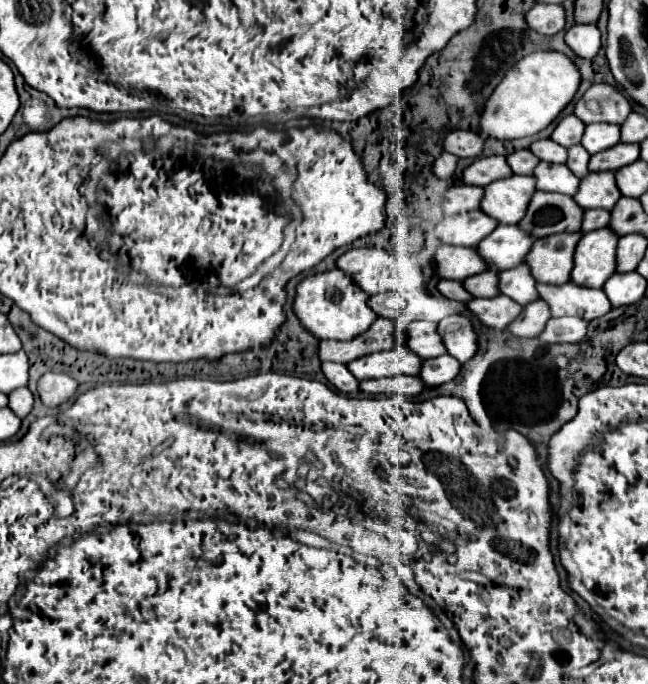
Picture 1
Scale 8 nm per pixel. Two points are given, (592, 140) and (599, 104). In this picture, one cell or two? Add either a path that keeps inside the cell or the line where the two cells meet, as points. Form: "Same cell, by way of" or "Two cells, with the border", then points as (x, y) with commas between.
Two cells, with the border (586, 124), (602, 123), (615, 124), (621, 126)

